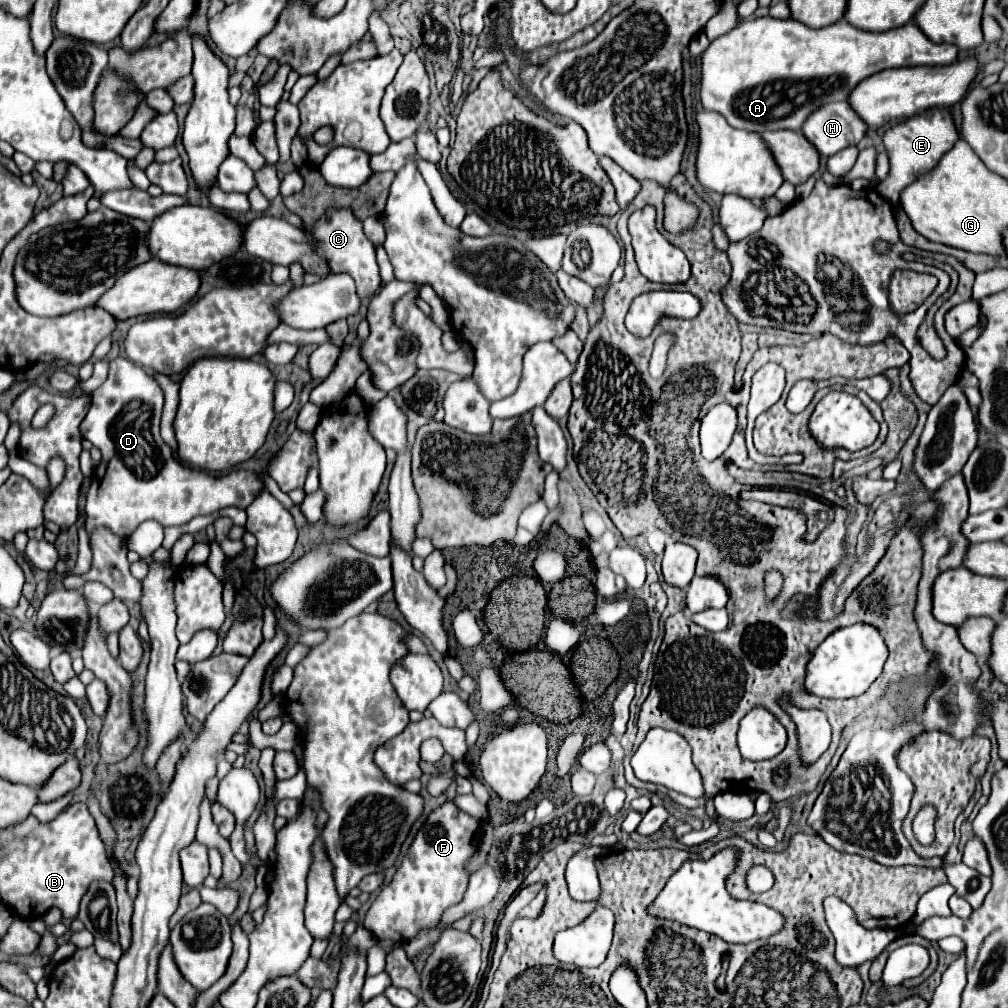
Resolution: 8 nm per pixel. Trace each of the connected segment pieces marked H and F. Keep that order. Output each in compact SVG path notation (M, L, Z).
M847 102L825 104L819 112L811 112L801 128L821 156L833 156L847 146L855 146L865 136L865 130L865 122L851 112Z
M453 800L443 802L427 816L427 824L417 832L409 854L405 854L391 882L373 900L363 926L377 938L405 942L427 926L437 926L445 908L457 904L465 890L469 876L465 862L477 850L479 820L457 810Z

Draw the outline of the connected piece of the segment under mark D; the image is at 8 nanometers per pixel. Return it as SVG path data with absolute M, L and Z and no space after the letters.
M123 356L111 360L109 376L91 394L91 408L85 420L81 422L83 438L93 442L93 446L97 446L103 452L103 460L93 472L93 480L87 494L87 504L85 504L87 530L97 526L107 526L117 536L129 538L143 520L157 520L163 526L179 526L195 516L207 516L225 506L235 506L245 510L255 500L255 496L263 492L263 482L257 478L255 472L233 470L217 478L209 472L185 466L179 458L173 456L173 450L163 442L159 434L161 412L163 412L163 390L159 388L159 384L135 362Z

